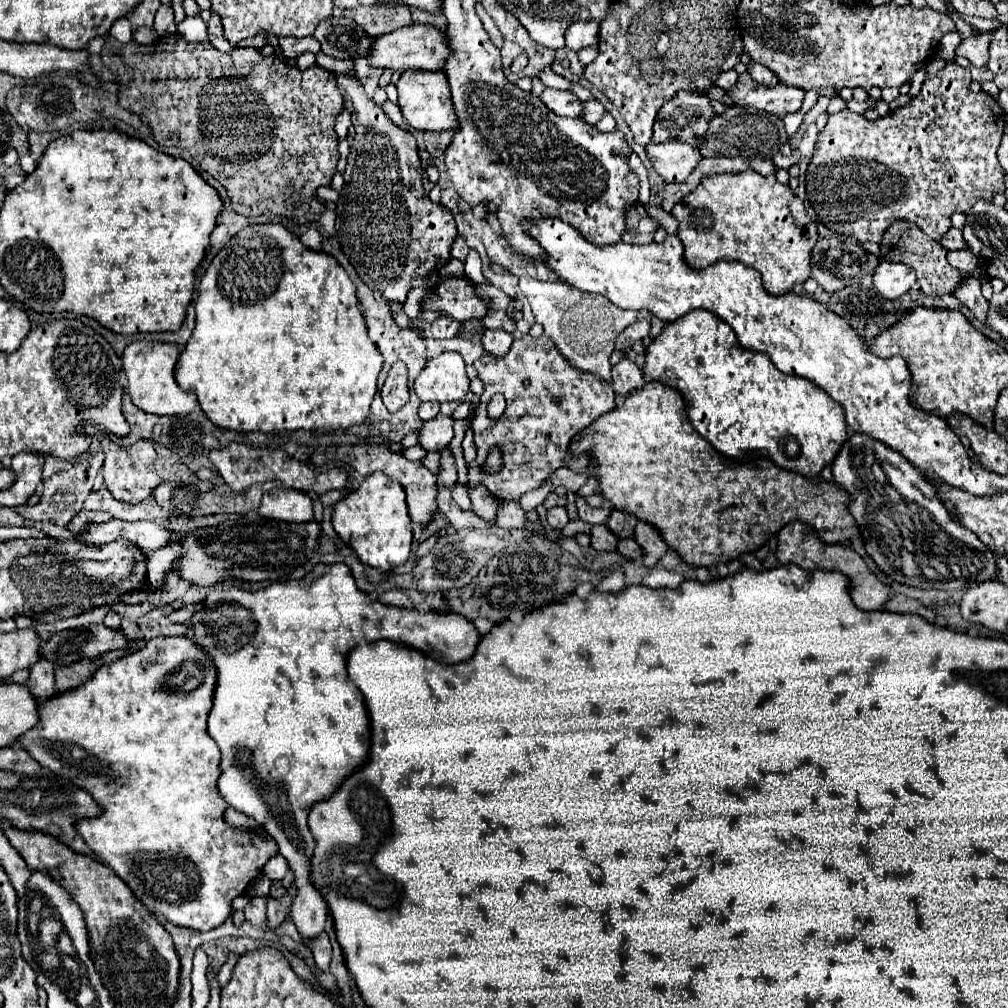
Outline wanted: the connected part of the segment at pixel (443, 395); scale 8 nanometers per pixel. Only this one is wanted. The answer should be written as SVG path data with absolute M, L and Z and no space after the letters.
M443 352L429 358L421 374L413 382L421 402L459 402L469 392L465 362L457 352Z

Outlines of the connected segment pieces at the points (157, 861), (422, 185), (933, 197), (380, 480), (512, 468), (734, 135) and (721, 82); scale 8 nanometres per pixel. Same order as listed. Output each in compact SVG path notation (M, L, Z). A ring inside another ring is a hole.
M187 636L153 638L141 650L137 650L109 666L99 668L93 674L93 678L89 682L85 682L81 688L73 688L69 692L57 694L51 700L47 700L45 704L41 704L39 724L35 728L31 728L15 744L17 748L19 746L25 748L45 768L57 772L59 776L73 780L79 788L85 788L97 800L97 804L101 804L101 808L105 808L103 816L99 816L97 820L85 820L85 824L77 824L77 828L81 828L81 836L85 836L85 842L89 846L93 846L93 852L97 852L101 862L105 862L107 866L111 866L115 870L115 874L133 890L137 900L141 900L149 910L161 912L169 922L173 922L177 926L193 928L197 932L207 932L207 930L219 928L231 914L231 900L235 896L243 894L247 890L247 884L251 884L255 878L259 878L263 874L263 866L269 862L269 858L277 856L277 852L279 852L275 840L269 834L259 834L259 832L253 834L249 830L243 830L243 828L239 830L225 822L225 810L229 808L229 804L221 798L221 794L217 790L217 778L221 774L221 752L219 752L219 746L215 744L215 740L211 740L211 736L207 734L207 716L213 708L215 686L217 686L217 668L213 664L211 656L199 644L195 644Z
M337 74L337 88L343 94L345 110L351 114L355 126L355 138L351 152L347 156L347 170L343 174L345 184L337 200L337 224L335 238L339 246L323 246L325 252L337 258L337 262L347 270L353 284L365 284L365 288L379 290L385 298L393 302L403 302L405 294L415 286L425 286L427 276L433 268L441 268L449 258L451 244L457 236L457 226L453 214L429 200L429 190L433 188L417 154L415 138L409 130L395 126L385 112L365 94L363 84L353 74Z
M947 64L939 72L927 74L921 94L915 96L911 104L897 108L875 122L851 110L831 114L827 126L819 132L815 154L805 176L807 198L817 220L825 228L841 236L851 236L857 242L879 244L893 220L917 224L929 238L937 240L951 228L953 212L967 212L973 202L981 198L991 200L995 190L1003 190L1005 170L997 160L997 148L1005 128L1005 112L987 92L971 92L967 88L969 82L969 68Z
M381 472L367 476L361 486L341 498L333 508L333 530L343 544L351 546L365 566L391 570L407 562L411 554L411 520L405 504L405 490Z
M541 334L539 338L533 336L523 336L513 340L513 346L509 350L507 356L503 356L503 360L493 360L493 356L485 354L479 360L473 362L475 370L477 370L477 378L485 384L485 390L481 394L479 406L475 408L475 420L473 420L473 434L475 434L475 448L477 448L477 456L473 464L467 464L467 490L471 492L477 484L485 484L487 490L499 498L499 500L519 500L521 494L539 488L557 468L569 468L573 472L583 472L591 462L585 456L569 456L567 448L569 448L569 440L583 428L587 428L595 418L599 418L601 414L609 412L615 408L615 392L611 388L609 382L587 374L587 372L577 372L563 356L561 352L557 352L557 348L553 346L553 342L549 342L549 336ZM501 392L507 400L507 408L503 412L503 416L499 420L491 420L487 418L487 402L493 394ZM491 446L499 446L503 450L503 468L497 474L485 474L481 470L487 452L491 450Z
M727 108L721 116L713 116L709 122L707 134L703 136L703 144L699 146L699 152L703 158L715 158L715 156L739 156L739 158L765 158L771 160L775 154L779 154L779 148L787 144L789 136L783 128L783 120L767 114L767 112L753 112L745 108Z
M729 70L729 72L723 72L723 74L719 74L719 78L715 80L715 86L719 86L719 88L723 88L723 90L729 90L731 88L731 84L733 82L737 82L737 72L735 70Z

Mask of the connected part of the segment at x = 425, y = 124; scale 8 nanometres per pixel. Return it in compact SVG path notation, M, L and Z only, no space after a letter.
M409 70L403 72L401 80L397 82L399 90L399 106L401 114L409 126L423 132L443 132L443 130L457 130L459 122L455 116L455 108L451 102L449 84L445 80L445 72L425 72L425 70Z

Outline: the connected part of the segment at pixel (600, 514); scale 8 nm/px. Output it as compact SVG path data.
M577 496L577 510L579 510L579 518L587 524L605 524L607 518L611 516L611 508L603 508L603 506L601 508L591 508L579 496Z

